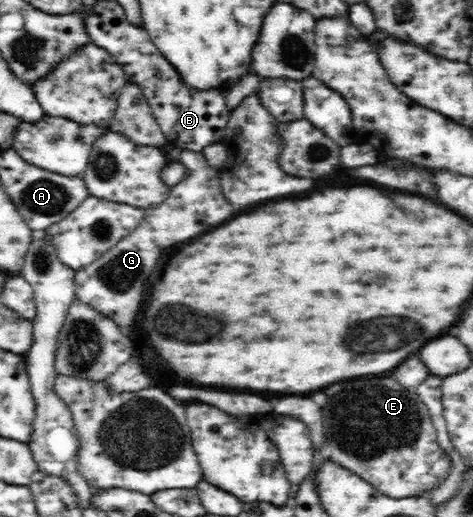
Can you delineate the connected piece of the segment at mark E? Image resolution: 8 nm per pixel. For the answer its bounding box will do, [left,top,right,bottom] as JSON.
[320,377,451,499]

